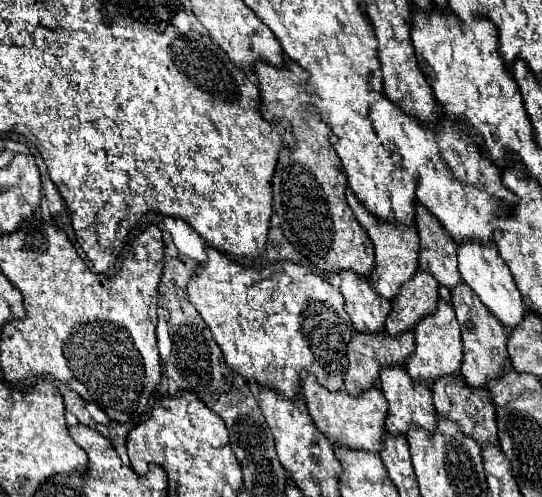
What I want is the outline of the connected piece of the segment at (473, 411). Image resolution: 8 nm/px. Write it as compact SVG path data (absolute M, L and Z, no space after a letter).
M441 379L441 383L433 385L433 401L435 409L443 419L451 419L459 425L461 433L473 437L479 445L499 445L497 425L495 425L495 409L489 399L487 389L473 389L463 379Z

